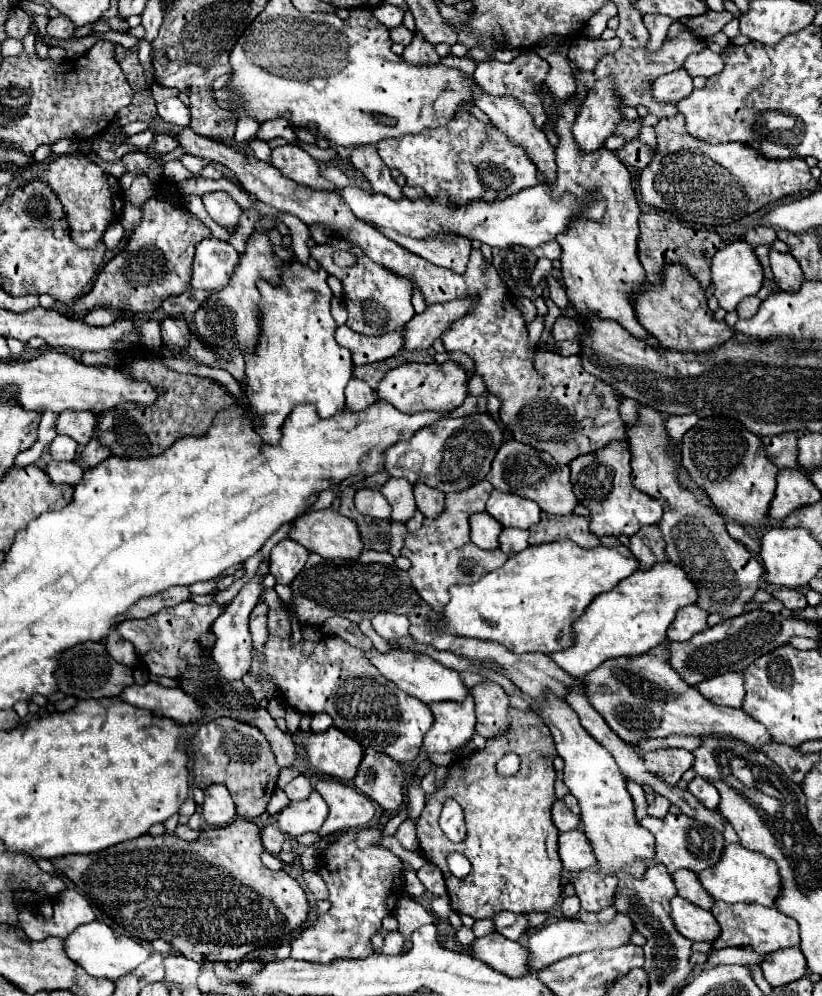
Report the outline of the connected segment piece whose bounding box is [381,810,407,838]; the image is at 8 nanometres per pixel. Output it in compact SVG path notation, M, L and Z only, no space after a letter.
M401 810L397 816L393 816L387 824L385 824L385 828L383 828L383 838L387 838L387 836L393 836L395 832L397 832L397 828L399 828L399 824L403 822L407 818L407 810Z

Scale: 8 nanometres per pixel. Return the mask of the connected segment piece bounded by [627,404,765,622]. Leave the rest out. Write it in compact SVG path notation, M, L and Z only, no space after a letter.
M639 404L637 420L627 428L627 444L631 450L633 486L651 498L665 502L659 530L667 542L667 558L681 566L699 592L697 606L707 612L721 614L721 622L745 612L745 606L753 600L763 582L763 566L751 558L751 552L733 540L725 530L725 520L717 510L699 502L699 498L681 486L681 458L679 442L667 434L665 414L651 406Z

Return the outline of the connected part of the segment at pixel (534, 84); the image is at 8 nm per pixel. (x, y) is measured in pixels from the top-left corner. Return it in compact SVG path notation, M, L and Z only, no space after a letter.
M523 50L519 56L515 56L507 64L497 62L497 60L486 60L477 64L473 79L485 92L491 92L491 94L497 94L497 96L503 96L503 94L515 96L527 108L527 112L533 116L535 126L543 128L543 124L547 120L547 114L543 112L543 98L541 98L539 90L543 88L549 70L551 70L551 66L549 66L547 60L537 56L534 50L531 50L531 52Z

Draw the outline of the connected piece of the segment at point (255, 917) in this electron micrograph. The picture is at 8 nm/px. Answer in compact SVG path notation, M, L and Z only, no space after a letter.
M235 820L223 828L207 828L199 840L185 842L175 834L149 836L115 844L99 854L73 854L53 860L53 866L67 874L79 892L99 910L97 918L117 934L131 936L141 942L157 938L169 942L183 956L203 962L231 962L253 950L279 944L285 936L295 934L307 922L311 912L305 890L285 870L269 870L261 862L259 826L253 820Z

